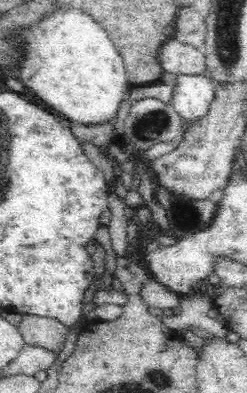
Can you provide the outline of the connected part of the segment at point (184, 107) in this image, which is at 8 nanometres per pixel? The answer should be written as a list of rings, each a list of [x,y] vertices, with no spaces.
[[[179,74],[178,85],[173,91],[172,104],[186,122],[206,113],[210,99],[214,97],[214,79],[210,74]]]

